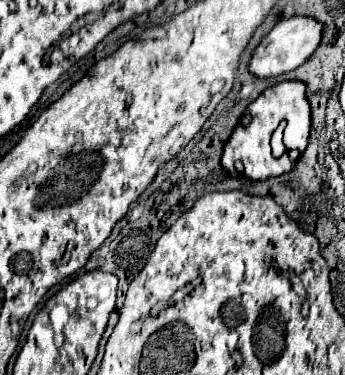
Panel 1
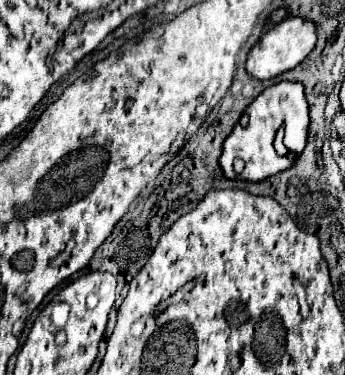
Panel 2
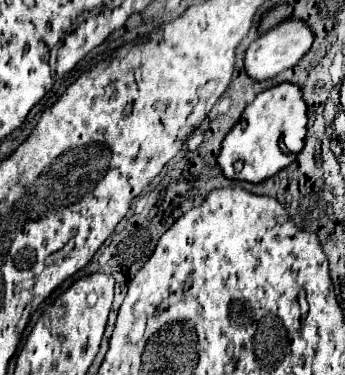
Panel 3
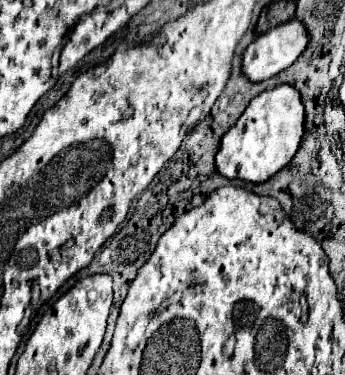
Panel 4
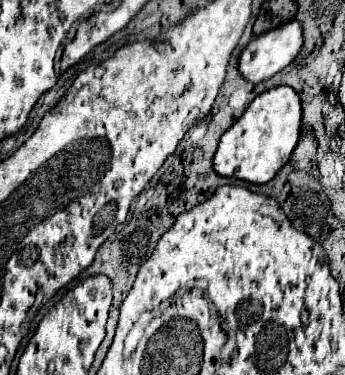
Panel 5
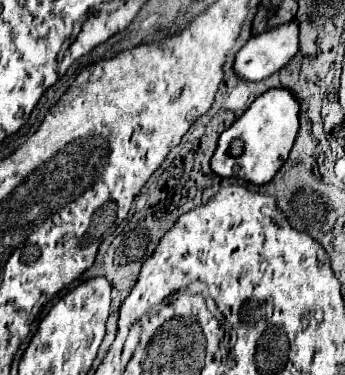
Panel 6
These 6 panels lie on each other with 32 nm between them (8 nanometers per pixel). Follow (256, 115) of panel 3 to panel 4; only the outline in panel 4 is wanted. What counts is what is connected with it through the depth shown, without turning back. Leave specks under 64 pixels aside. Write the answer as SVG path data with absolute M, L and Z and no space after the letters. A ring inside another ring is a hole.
M280 84L258 94L238 118L238 122L224 134L216 154L216 168L226 178L240 178L246 182L266 182L278 170L290 164L298 152L304 136L306 112L300 92L290 84Z

